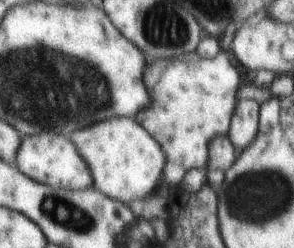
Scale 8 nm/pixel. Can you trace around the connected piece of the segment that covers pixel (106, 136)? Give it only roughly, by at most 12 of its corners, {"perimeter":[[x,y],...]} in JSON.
{"perimeter":[[133,117],[69,138],[93,188],[123,201],[155,196],[166,154]]}

